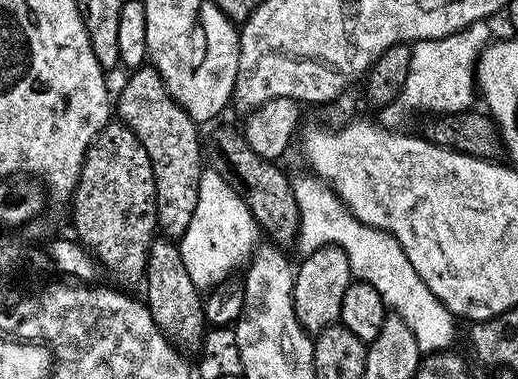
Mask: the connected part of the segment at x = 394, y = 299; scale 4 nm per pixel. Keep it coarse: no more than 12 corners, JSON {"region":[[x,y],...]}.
{"region":[[295,179],[297,247],[340,247],[423,353],[445,351],[456,316],[389,233],[326,183]]}

